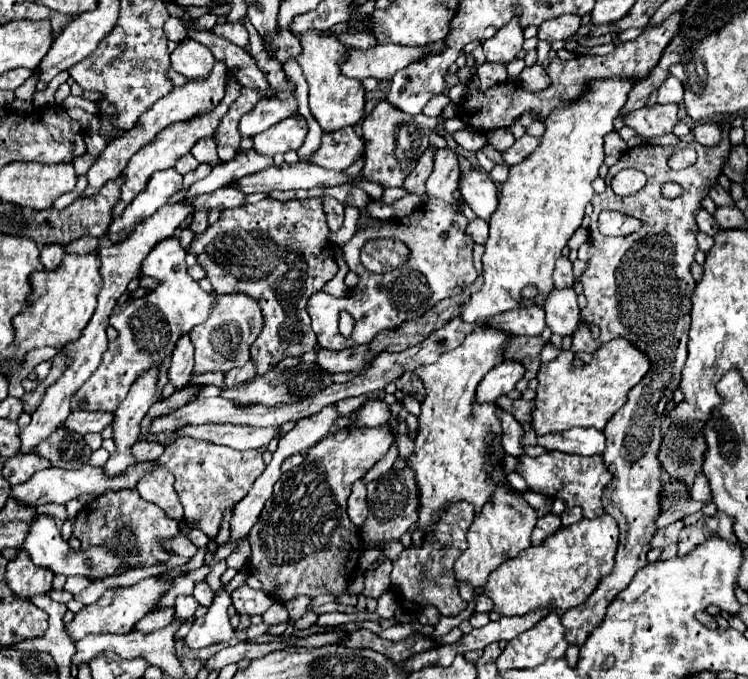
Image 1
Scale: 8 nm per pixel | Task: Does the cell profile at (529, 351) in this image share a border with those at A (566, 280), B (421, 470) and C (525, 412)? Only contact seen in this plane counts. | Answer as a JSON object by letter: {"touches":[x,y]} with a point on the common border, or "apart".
{"A":"apart","B":{"touches":[503,348]},"C":"apart"}

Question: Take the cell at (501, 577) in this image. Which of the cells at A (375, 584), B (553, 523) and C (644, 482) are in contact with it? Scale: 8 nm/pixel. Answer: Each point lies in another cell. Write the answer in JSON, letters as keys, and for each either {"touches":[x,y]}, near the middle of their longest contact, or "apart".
{"A":"apart","B":{"touches":[547,537]},"C":{"touches":[613,565]}}

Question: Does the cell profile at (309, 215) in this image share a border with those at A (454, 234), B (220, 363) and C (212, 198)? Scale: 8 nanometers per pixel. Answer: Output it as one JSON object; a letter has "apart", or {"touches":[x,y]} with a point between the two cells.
{"A":{"touches":[309,315]},"B":{"touches":[260,311]},"C":{"touches":[232,207]}}

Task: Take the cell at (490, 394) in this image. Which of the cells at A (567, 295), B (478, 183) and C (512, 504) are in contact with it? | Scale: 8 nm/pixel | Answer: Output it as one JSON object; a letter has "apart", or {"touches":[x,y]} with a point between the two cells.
{"A":"apart","B":"apart","C":"apart"}

